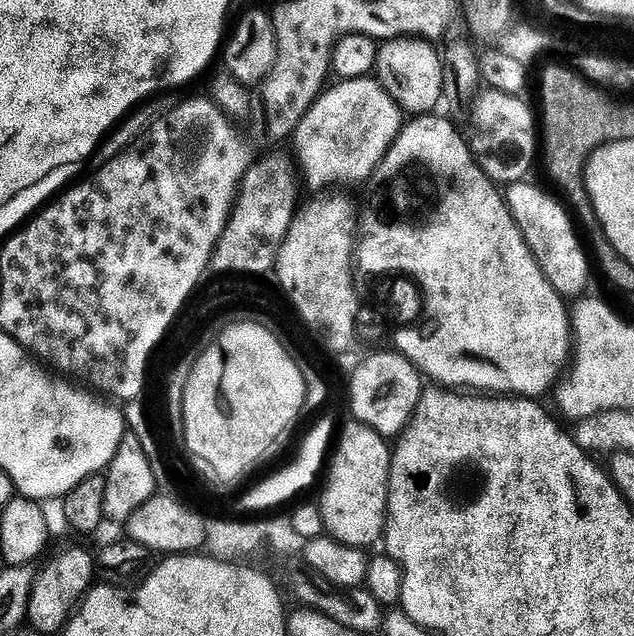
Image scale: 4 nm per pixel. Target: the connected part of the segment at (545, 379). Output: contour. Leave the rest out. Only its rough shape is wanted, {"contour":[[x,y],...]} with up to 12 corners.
{"contour":[[450,119],[370,177],[363,264],[421,274],[451,390],[543,398],[569,308]]}

